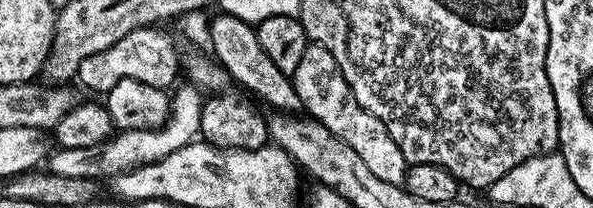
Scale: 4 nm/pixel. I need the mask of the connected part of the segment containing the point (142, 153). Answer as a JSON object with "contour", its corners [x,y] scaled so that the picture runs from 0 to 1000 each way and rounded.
{"contour":[[[315,394],[310,409],[310,423],[293,428],[288,462],[288,538],[273,615],[201,625],[164,702],[94,707],[93,736],[88,750],[84,736],[83,750],[83,817],[89,837],[103,837],[103,856],[143,856],[157,875],[164,865],[164,846],[175,846],[175,856],[202,846],[206,827],[278,760],[292,740],[292,721],[305,721],[336,654],[339,529],[346,476],[344,447],[327,404]]]}

